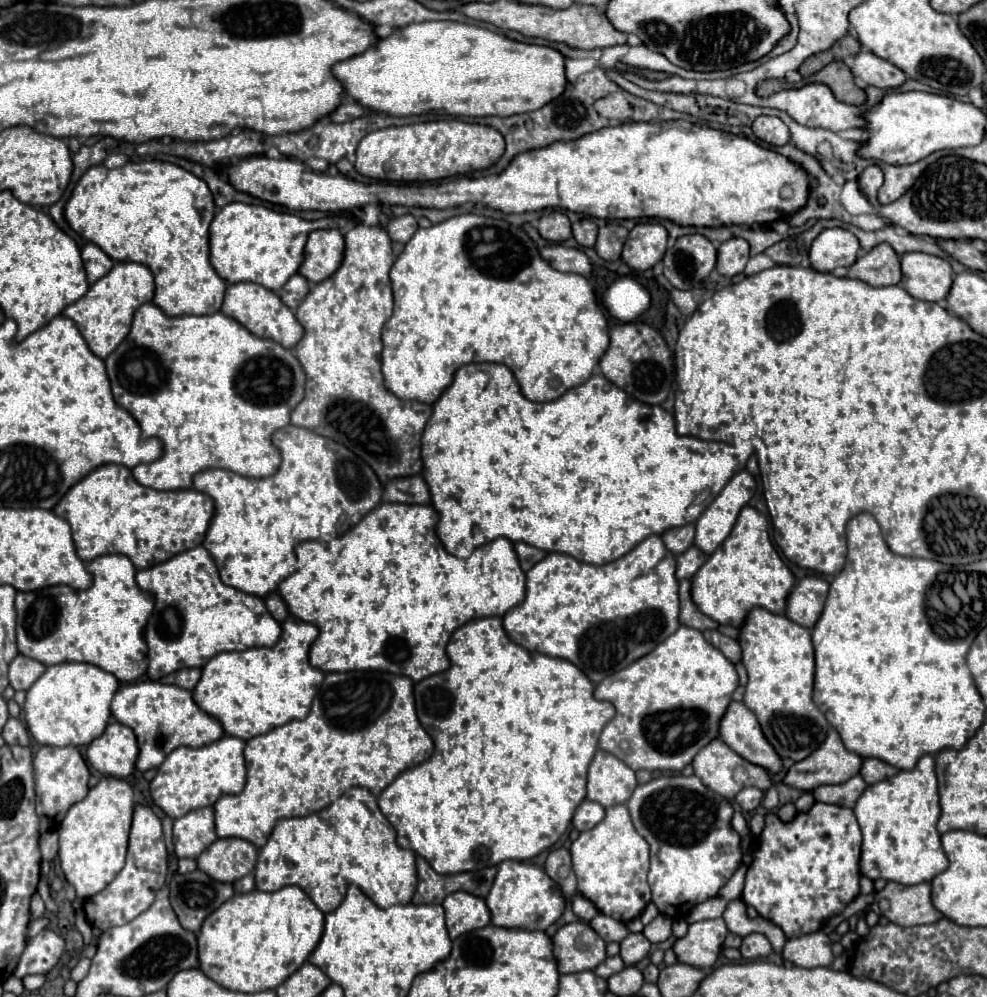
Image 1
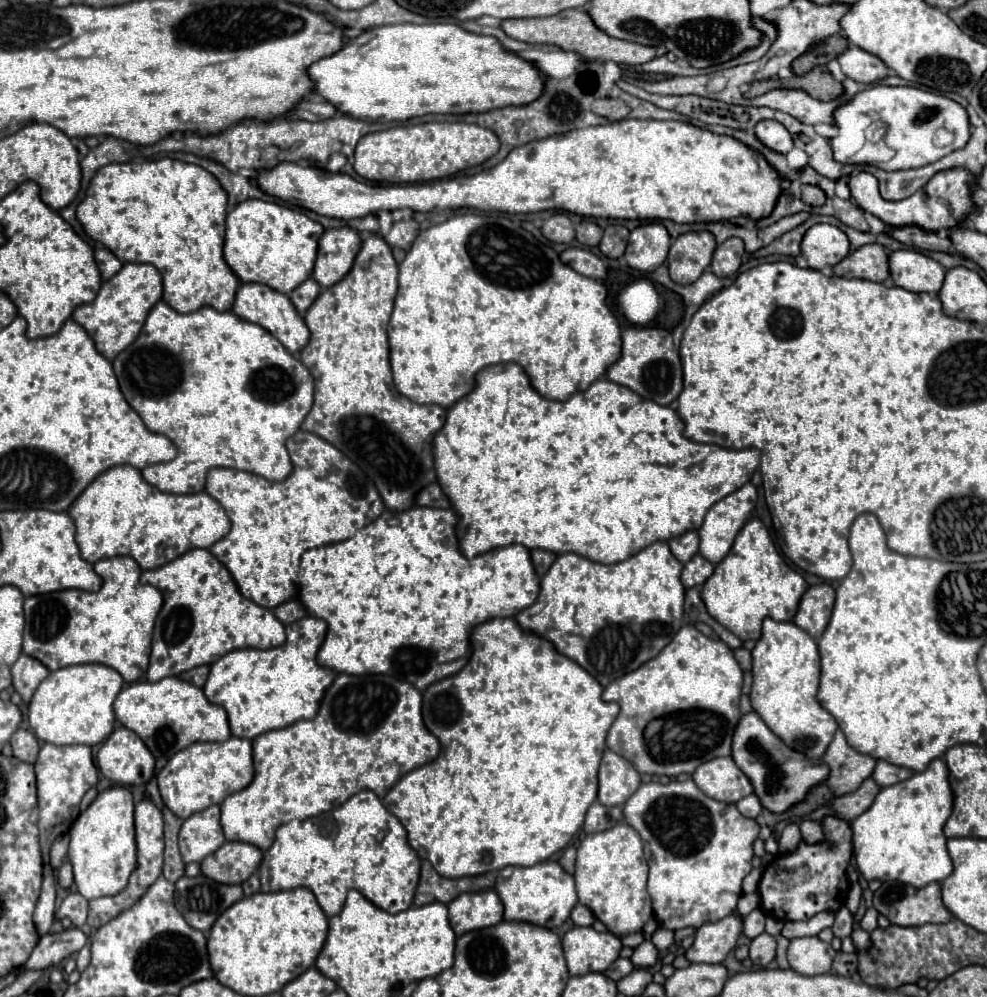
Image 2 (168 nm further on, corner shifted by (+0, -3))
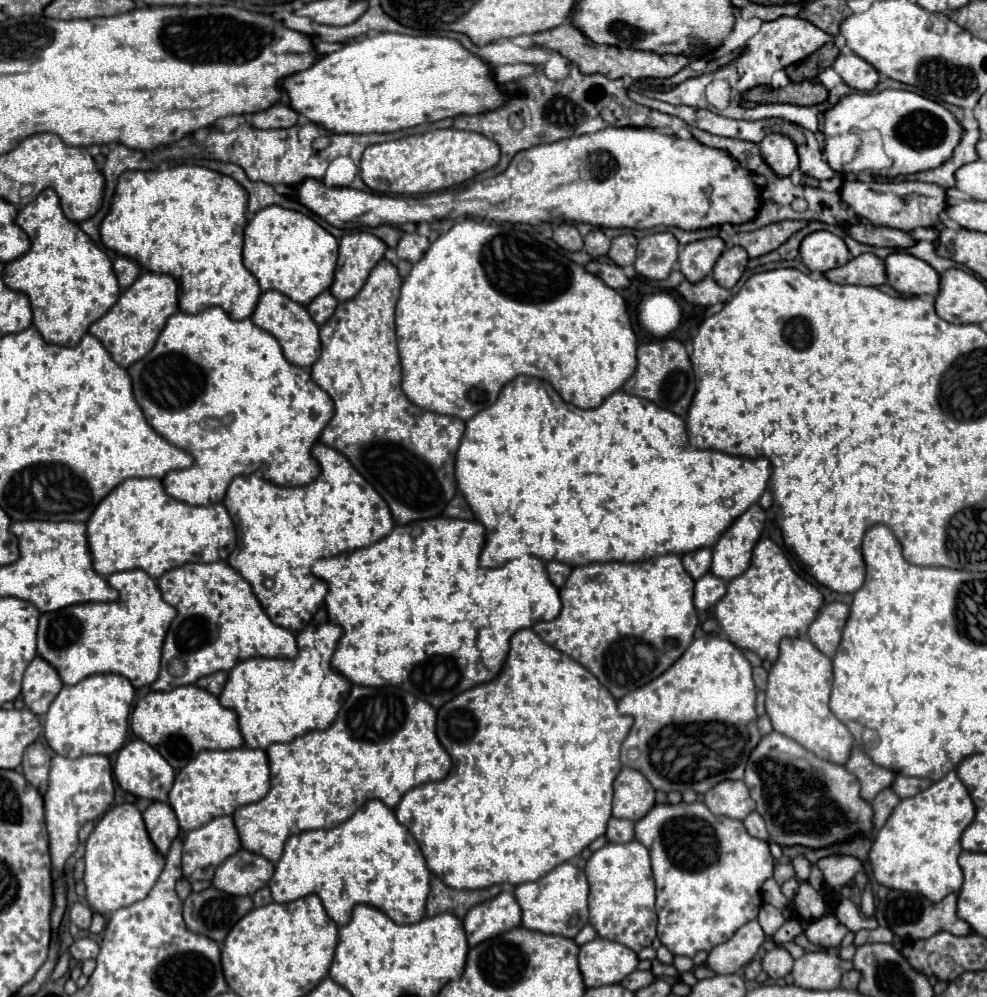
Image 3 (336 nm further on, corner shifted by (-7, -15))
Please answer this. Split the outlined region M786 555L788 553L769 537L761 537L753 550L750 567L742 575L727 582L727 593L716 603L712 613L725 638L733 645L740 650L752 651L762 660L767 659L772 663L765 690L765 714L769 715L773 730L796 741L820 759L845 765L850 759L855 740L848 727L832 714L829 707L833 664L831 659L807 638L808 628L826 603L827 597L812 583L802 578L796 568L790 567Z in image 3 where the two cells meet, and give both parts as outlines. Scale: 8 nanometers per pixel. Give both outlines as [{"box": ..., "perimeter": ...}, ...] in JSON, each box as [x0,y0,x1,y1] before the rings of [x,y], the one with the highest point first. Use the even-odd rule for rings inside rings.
[{"box":[712,537,827,664],"perimeter":[[[761,537],[753,550],[750,567],[727,582],[726,595],[712,610],[725,638],[740,650],[752,651],[772,664],[778,659],[781,639],[807,638],[808,628],[827,601],[826,595],[790,567],[786,555],[769,537]]]},{"box":[765,638,855,765],"perimeter":[[[782,638],[779,656],[768,672],[765,690],[765,714],[769,715],[773,730],[802,745],[820,759],[845,765],[850,759],[855,740],[844,723],[839,721],[830,710],[829,700],[833,685],[833,664],[831,659],[820,652],[808,638]]]}]

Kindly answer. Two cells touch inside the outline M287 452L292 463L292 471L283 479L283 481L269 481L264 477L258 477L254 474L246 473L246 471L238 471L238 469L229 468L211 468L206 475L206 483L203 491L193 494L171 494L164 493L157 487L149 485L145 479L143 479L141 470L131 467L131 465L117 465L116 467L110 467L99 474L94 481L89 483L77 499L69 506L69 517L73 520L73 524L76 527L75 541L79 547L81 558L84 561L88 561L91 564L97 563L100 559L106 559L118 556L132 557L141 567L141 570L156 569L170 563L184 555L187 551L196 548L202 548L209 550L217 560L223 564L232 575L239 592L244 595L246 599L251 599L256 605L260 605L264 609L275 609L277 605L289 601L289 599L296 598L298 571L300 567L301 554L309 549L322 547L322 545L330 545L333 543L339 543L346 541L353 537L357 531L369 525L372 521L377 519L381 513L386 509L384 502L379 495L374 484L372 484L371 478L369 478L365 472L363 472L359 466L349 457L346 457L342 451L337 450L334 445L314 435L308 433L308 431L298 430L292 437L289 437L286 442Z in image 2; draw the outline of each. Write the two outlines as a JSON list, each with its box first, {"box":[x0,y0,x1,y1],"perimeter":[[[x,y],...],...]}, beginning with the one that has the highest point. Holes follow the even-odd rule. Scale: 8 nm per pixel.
[{"box":[204,430,386,609],"perimeter":[[[298,430],[294,433],[292,437],[289,437],[286,442],[287,452],[292,463],[292,471],[283,479],[283,481],[269,481],[264,477],[258,477],[254,474],[246,473],[246,471],[238,471],[238,469],[229,468],[211,468],[206,475],[206,483],[204,491],[213,497],[213,499],[219,501],[221,507],[223,507],[227,517],[230,522],[230,529],[223,538],[213,543],[209,547],[209,552],[217,558],[217,560],[223,564],[232,575],[239,592],[244,595],[246,599],[251,599],[256,605],[260,605],[264,609],[275,609],[277,605],[289,601],[289,599],[296,598],[297,594],[297,584],[296,580],[298,578],[298,571],[300,567],[301,554],[309,549],[322,547],[322,545],[330,545],[333,543],[339,543],[341,541],[346,541],[353,537],[357,531],[369,525],[372,521],[377,519],[381,513],[386,509],[384,502],[379,495],[374,484],[372,484],[371,478],[369,478],[365,472],[363,472],[359,466],[349,457],[346,457],[342,451],[337,450],[334,445],[325,441],[319,437],[319,435],[314,435],[313,433],[308,433],[308,431]]]},{"box":[67,465,230,570],"perimeter":[[[117,465],[89,483],[67,512],[76,527],[81,558],[91,564],[100,559],[132,557],[141,570],[156,569],[196,548],[209,547],[230,529],[219,501],[204,490],[193,494],[164,493],[143,479],[141,470]]]}]

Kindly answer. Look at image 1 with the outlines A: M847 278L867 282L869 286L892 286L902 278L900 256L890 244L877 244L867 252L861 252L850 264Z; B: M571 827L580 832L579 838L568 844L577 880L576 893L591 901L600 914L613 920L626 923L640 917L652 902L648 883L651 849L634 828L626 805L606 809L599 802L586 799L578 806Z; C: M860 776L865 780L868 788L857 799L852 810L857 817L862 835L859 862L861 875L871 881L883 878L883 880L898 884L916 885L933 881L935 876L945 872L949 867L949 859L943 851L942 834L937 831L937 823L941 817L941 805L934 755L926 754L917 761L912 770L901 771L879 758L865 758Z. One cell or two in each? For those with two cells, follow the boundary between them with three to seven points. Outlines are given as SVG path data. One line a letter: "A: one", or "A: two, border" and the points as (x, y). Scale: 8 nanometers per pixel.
A: one
B: two, border (606, 809), (604, 817), (598, 823), (580, 833)
C: two, border (900, 771), (886, 779), (868, 785)

